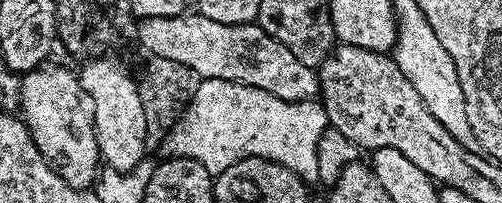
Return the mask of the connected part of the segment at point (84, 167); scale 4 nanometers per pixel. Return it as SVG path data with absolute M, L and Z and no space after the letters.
M45 63L21 77L20 116L37 144L37 150L59 170L70 185L89 187L99 172L101 152L93 126L93 106L81 89L76 72Z

